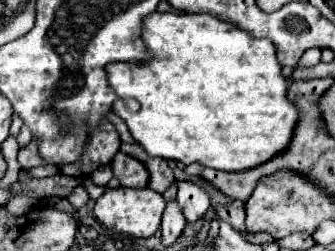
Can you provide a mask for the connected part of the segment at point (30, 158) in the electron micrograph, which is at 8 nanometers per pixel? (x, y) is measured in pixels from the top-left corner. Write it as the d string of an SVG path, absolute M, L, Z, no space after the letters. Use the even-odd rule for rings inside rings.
M32 140L26 148L20 148L20 152L18 152L18 162L20 162L20 166L26 166L26 168L44 164L44 162L40 160L40 156L36 156L36 140Z

